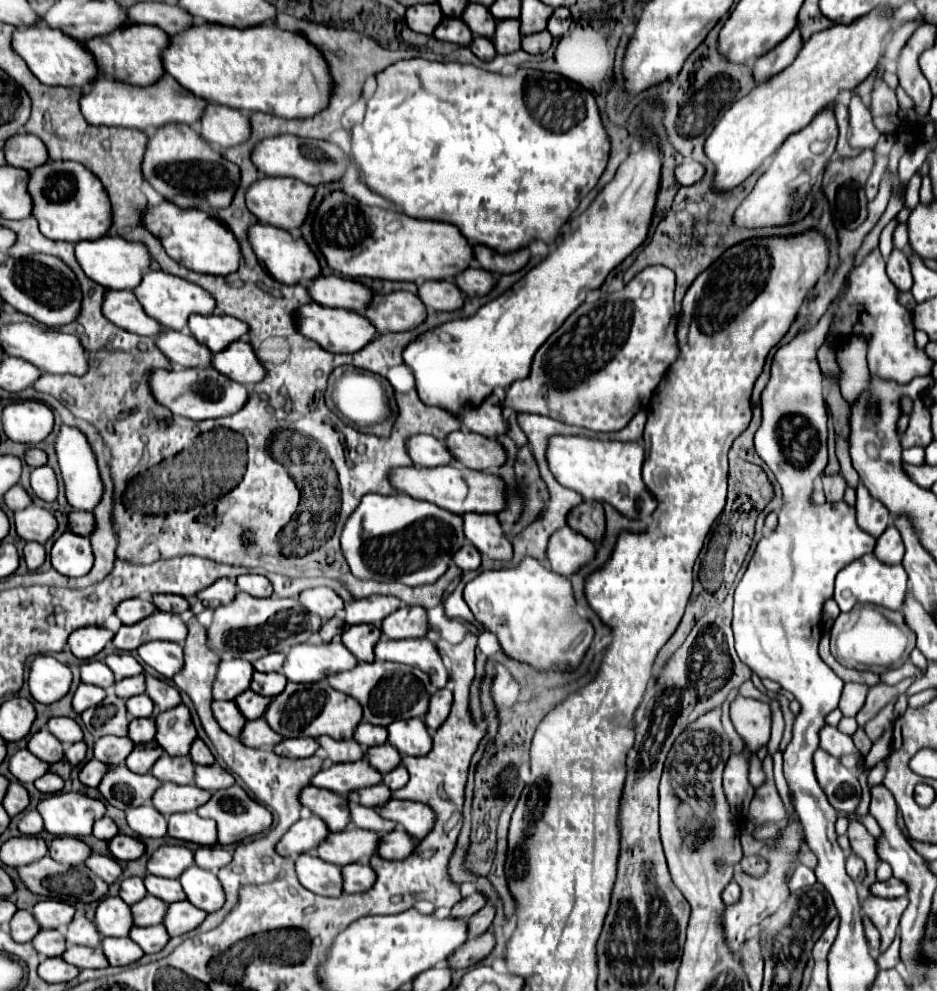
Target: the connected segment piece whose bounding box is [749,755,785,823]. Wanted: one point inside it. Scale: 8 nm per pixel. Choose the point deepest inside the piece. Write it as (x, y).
(766, 806)

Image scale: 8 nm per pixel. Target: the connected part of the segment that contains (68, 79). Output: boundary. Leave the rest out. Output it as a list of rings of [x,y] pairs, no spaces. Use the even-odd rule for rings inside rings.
[[[47,25],[41,27],[29,27],[29,29],[17,29],[11,37],[11,49],[23,57],[29,71],[45,85],[51,87],[87,87],[97,77],[97,67],[87,49],[75,41],[63,35],[61,31],[55,31]]]

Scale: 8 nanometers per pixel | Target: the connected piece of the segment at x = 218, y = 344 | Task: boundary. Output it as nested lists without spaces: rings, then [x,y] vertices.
[[[191,315],[189,317],[189,331],[191,335],[205,347],[209,347],[213,353],[219,353],[227,347],[227,343],[233,343],[241,339],[247,333],[247,325],[241,323],[235,317],[227,315]]]

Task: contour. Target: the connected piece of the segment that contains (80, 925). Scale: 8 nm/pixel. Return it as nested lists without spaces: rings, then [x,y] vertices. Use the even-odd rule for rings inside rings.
[[[77,913],[71,921],[71,925],[65,931],[65,941],[71,945],[87,945],[87,947],[99,947],[101,945],[101,935],[93,921],[89,921],[85,915]]]

